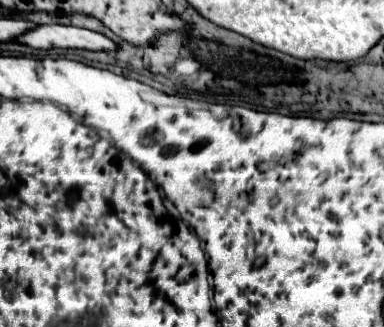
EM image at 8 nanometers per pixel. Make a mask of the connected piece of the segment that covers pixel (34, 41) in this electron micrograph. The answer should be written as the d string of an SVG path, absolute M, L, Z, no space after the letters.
M38 25L16 37L16 43L34 47L34 49L50 49L50 47L72 47L72 49L90 49L90 51L114 51L116 45L102 33L94 33L80 27L70 25Z

